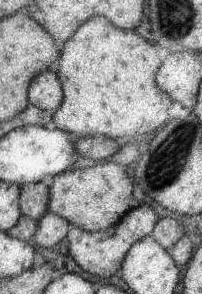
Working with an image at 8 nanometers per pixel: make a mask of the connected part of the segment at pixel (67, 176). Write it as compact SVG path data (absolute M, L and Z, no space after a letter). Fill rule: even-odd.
M103 160L91 167L69 170L56 175L50 186L49 209L68 219L73 226L90 232L105 231L116 226L124 215L139 206L133 197L133 181L125 166Z

